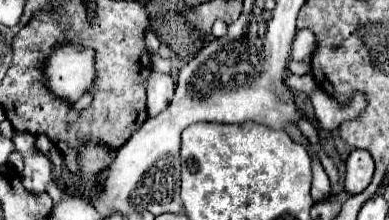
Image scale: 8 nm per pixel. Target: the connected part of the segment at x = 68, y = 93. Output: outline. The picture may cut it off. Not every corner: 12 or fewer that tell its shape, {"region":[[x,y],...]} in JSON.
{"region":[[65,42],[45,64],[47,86],[77,102],[95,78],[93,50]]}

